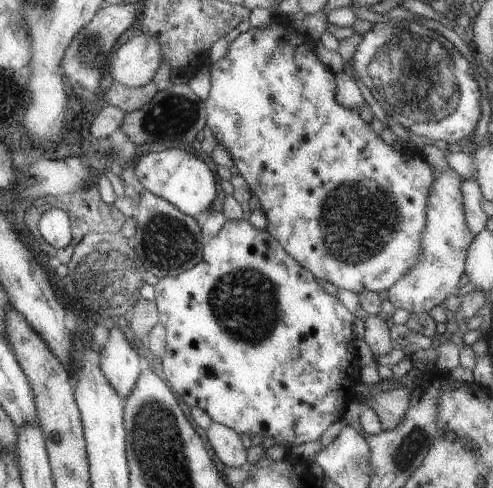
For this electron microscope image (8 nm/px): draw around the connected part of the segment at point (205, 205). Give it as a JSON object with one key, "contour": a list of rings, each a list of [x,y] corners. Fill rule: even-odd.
{"contour":[[[163,145],[163,149],[159,149],[156,153],[148,151],[139,157],[136,164],[134,162],[131,164],[132,166],[135,165],[136,176],[146,191],[150,191],[152,194],[171,202],[184,214],[194,217],[204,210],[211,210],[212,202],[216,198],[216,180],[214,179],[214,174],[212,174],[212,171],[204,160],[201,160],[198,156],[189,154],[180,145]]]}

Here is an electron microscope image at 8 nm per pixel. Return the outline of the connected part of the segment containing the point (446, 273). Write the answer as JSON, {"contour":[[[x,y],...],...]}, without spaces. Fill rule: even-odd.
{"contour":[[[432,168],[435,181],[427,200],[427,225],[420,241],[423,250],[421,261],[388,290],[390,302],[410,313],[428,313],[450,295],[458,294],[460,276],[465,272],[465,260],[474,238],[464,219],[464,200],[460,193],[464,179],[456,171],[440,172]]]}

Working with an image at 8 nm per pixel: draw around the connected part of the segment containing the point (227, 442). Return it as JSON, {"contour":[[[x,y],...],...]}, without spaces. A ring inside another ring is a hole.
{"contour":[[[212,423],[206,430],[206,438],[212,450],[214,450],[216,456],[220,458],[225,466],[234,466],[236,468],[247,467],[246,461],[246,449],[242,445],[240,435],[231,428],[221,425],[220,423]]]}

